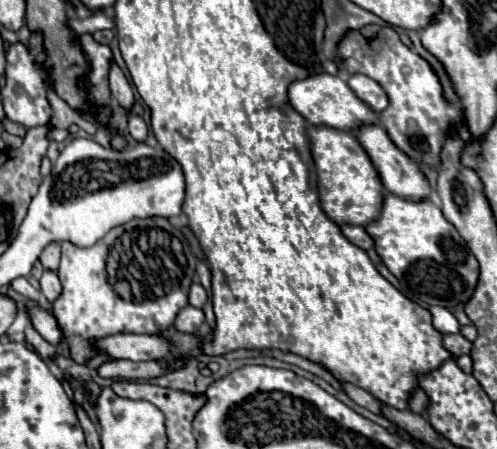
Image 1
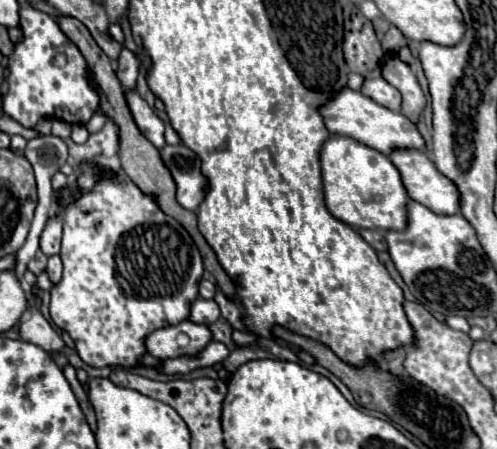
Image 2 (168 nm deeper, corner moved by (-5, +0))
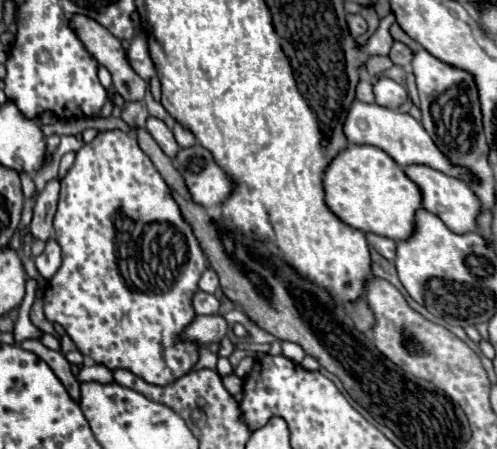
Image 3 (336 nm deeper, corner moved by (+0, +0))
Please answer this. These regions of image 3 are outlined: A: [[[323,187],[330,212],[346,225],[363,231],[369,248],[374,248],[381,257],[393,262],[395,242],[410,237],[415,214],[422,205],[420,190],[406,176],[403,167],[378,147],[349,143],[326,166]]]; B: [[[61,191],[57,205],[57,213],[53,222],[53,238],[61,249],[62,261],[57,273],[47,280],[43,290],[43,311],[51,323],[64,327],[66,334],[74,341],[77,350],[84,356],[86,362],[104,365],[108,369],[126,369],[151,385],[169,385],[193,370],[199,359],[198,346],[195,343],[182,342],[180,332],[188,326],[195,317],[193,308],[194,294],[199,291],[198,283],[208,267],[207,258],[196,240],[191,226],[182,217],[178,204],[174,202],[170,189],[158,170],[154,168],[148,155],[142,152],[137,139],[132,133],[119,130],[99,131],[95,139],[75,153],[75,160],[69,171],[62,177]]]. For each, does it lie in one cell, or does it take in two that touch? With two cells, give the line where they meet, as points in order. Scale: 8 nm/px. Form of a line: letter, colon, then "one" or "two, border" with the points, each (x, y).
A: two, border (365, 234), (373, 232), (392, 238), (395, 241)
B: one

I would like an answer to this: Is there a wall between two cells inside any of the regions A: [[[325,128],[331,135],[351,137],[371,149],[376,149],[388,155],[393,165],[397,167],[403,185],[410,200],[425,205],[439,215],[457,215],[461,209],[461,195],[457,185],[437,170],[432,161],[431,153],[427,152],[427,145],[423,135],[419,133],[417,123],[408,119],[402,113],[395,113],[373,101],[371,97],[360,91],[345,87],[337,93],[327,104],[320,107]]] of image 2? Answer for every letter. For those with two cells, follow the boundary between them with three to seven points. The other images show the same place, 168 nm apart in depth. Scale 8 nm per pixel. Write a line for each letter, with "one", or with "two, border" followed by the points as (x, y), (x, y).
A: two, border (426, 151), (416, 148), (400, 148), (388, 155)

